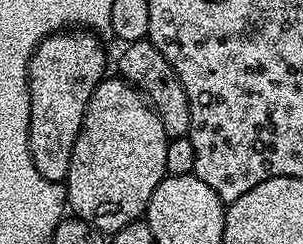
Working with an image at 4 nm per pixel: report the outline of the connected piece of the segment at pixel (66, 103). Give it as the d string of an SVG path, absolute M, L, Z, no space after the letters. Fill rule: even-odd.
M68 29L57 35L48 35L39 43L39 48L31 55L25 68L25 77L31 90L31 120L29 121L29 145L33 165L37 165L37 173L54 183L63 183L69 173L69 161L73 153L73 145L79 136L81 121L87 112L89 101L93 97L93 89L108 74L107 55L103 52L103 43L98 34L87 29Z

